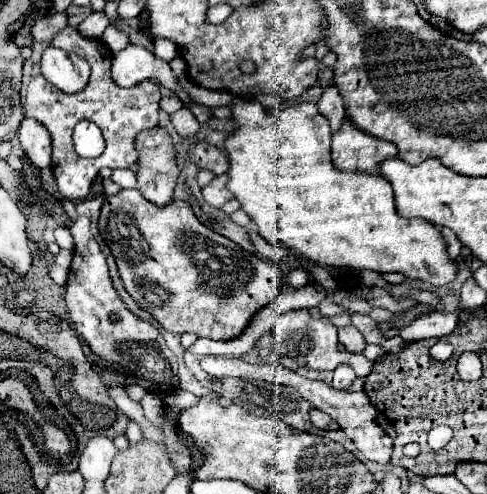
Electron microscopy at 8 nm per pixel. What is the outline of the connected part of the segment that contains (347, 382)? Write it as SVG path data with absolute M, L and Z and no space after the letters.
M341 364L341 366L337 366L337 370L335 370L335 376L333 376L333 388L337 388L337 390L343 390L343 388L347 388L347 386L351 386L351 382L355 380L355 372L353 372L353 368L349 366L349 364Z

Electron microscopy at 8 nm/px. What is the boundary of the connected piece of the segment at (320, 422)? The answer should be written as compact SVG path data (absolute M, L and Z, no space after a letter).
M311 408L309 416L311 416L311 424L317 426L319 430L337 430L337 422L331 420L325 412L321 412L317 408Z

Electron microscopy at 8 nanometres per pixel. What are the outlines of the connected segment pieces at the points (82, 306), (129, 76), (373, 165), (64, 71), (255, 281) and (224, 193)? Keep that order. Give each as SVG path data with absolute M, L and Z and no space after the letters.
M79 216L77 220L73 220L73 224L69 226L69 232L75 238L75 256L73 256L71 272L67 278L65 304L67 304L69 318L75 324L75 332L87 340L93 354L97 354L99 358L107 358L109 362L117 358L117 352L115 352L117 342L151 342L151 340L155 340L159 336L159 330L155 326L151 326L149 322L131 314L125 308L125 304L121 302L121 298L117 296L117 292L111 284L111 278L109 278L105 256L89 232L89 218Z
M129 44L121 52L113 54L111 76L123 88L131 88L143 80L157 78L167 90L173 90L183 102L191 100L189 94L185 94L181 88L177 88L175 74L171 72L169 64L159 60L149 50L145 50L143 46L137 46L137 44Z
M343 120L341 128L331 136L333 164L339 170L359 170L359 172L377 172L377 164L385 158L395 156L395 144L375 138L359 130L351 120Z
M47 46L41 58L41 74L63 92L79 92L89 80L89 64L77 54Z
M121 190L115 196L105 196L99 214L99 232L115 256L117 272L129 296L173 334L193 332L211 340L233 340L247 328L251 316L277 296L283 284L283 274L273 264L259 260L235 242L205 228L185 200L173 200L173 204L159 208L137 190Z
M221 174L221 176L215 176L207 186L203 186L203 198L207 200L207 204L215 206L215 208L221 208L227 200L233 198L233 194L227 190L227 174Z

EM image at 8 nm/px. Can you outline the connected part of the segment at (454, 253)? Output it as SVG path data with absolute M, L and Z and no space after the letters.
M443 228L443 230L441 230L441 236L443 236L445 242L447 242L447 252L449 252L449 256L451 256L451 258L457 258L459 252L461 252L461 242L457 240L457 236L455 236L449 228Z

